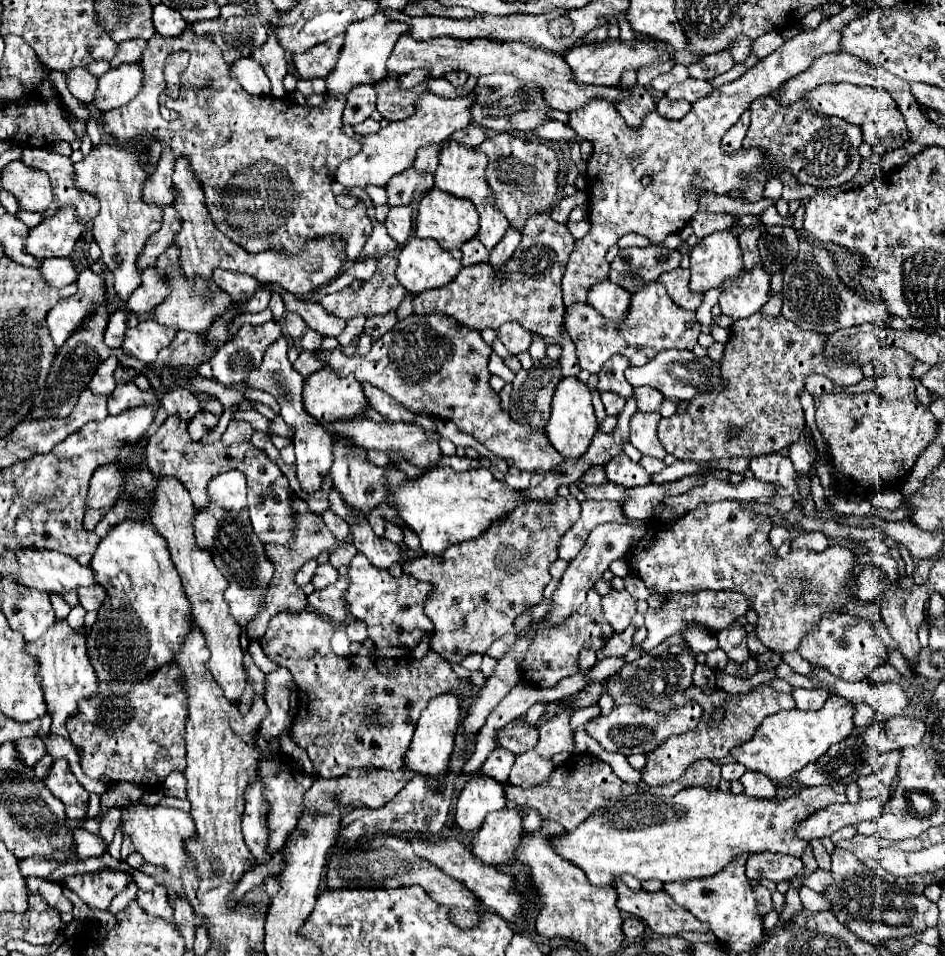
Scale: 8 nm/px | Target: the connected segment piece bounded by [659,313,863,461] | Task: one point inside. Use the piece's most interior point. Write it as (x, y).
(766, 361)

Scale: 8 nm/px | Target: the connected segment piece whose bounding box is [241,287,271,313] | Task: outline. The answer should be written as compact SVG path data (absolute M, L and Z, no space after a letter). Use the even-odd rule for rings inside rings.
M261 287L261 289L257 289L257 295L255 295L249 303L245 303L245 305L241 305L241 307L243 307L243 311L247 311L247 313L259 313L259 311L265 311L265 309L267 309L269 299L271 299L269 289L267 289L267 287Z

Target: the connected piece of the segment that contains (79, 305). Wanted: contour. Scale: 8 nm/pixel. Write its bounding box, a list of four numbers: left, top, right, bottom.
[45,269,105,347]

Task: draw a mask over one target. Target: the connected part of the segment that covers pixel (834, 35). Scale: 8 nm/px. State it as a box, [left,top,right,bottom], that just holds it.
[563,5,861,307]

